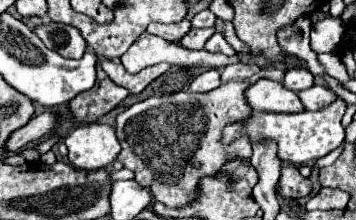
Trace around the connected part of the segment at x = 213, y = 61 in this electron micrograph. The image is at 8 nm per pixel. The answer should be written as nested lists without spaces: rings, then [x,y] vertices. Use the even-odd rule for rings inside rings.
[[[143,33],[125,54],[121,57],[121,63],[127,67],[131,73],[139,73],[141,69],[157,63],[169,63],[169,65],[179,65],[179,67],[215,67],[223,69],[229,63],[237,63],[237,55],[227,57],[227,55],[211,55],[209,51],[189,51],[181,47],[179,43],[169,43],[161,37],[155,37],[151,33]]]

